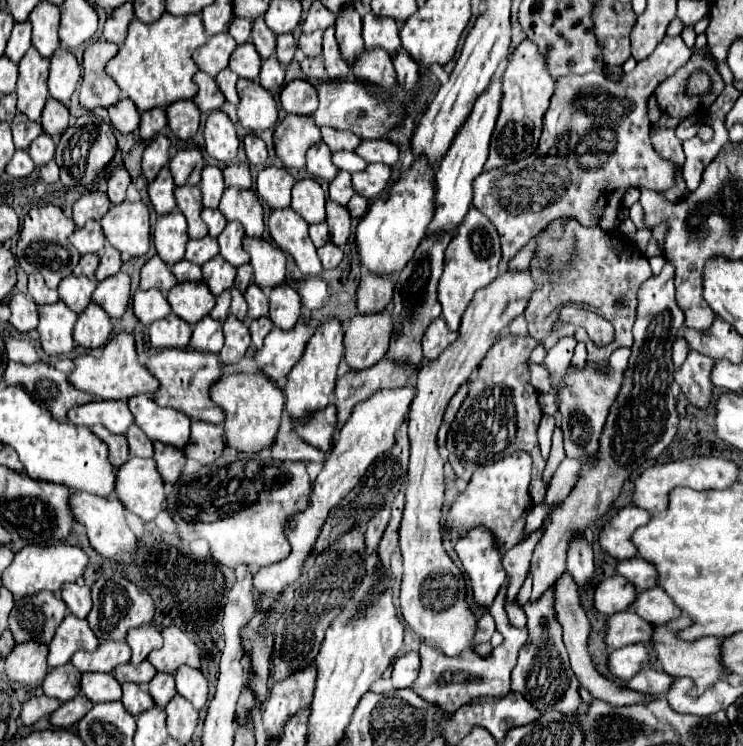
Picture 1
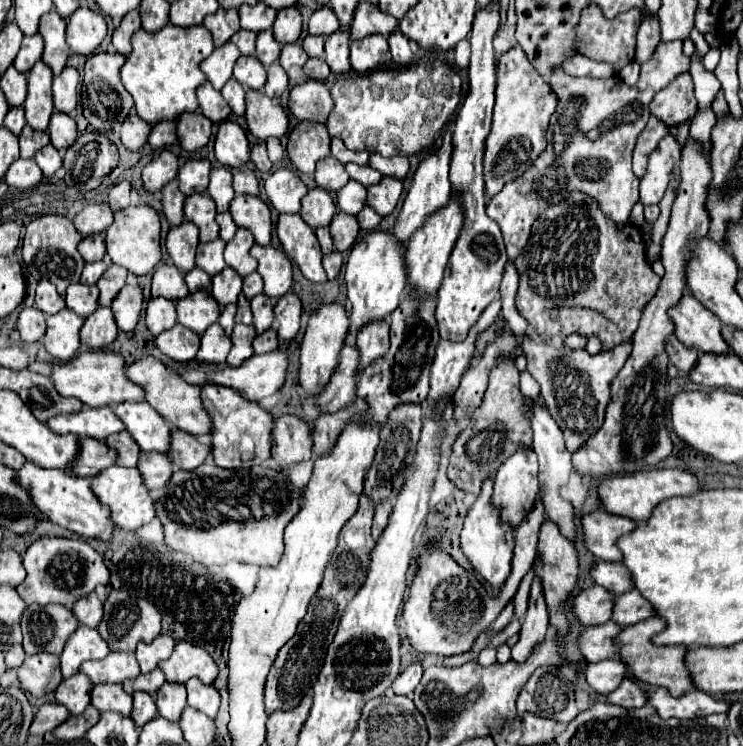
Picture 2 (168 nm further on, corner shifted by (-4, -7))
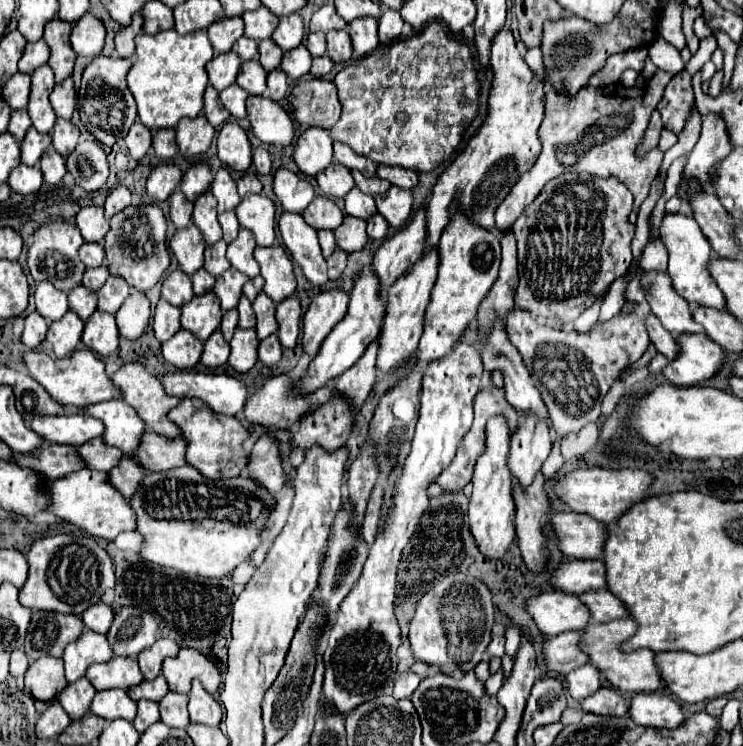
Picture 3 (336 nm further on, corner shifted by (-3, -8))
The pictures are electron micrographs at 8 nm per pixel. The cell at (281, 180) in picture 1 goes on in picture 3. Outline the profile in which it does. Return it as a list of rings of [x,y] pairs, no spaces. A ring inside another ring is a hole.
[[[280,168],[274,174],[272,190],[286,212],[302,212],[314,198],[312,184],[286,168]]]

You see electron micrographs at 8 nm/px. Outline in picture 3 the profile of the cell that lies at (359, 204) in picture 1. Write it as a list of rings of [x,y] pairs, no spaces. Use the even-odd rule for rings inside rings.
[[[380,214],[370,216],[370,218],[366,220],[366,224],[368,224],[368,236],[374,238],[374,240],[384,238],[386,232],[388,232],[388,224],[386,224],[386,220],[384,220]]]

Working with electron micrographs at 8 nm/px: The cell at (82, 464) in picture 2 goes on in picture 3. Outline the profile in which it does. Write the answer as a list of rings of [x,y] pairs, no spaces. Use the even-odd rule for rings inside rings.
[[[44,444],[42,448],[22,456],[20,452],[14,452],[14,458],[20,466],[36,470],[48,480],[58,480],[84,468],[84,460],[78,456],[78,448],[66,444]]]

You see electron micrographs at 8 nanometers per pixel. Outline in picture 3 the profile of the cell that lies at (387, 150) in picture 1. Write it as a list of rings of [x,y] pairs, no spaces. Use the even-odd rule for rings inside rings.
[[[384,164],[378,166],[378,172],[376,172],[378,178],[384,178],[388,180],[390,184],[394,186],[400,186],[404,190],[410,190],[416,186],[418,182],[418,174],[414,170],[408,170],[408,168],[386,168]]]

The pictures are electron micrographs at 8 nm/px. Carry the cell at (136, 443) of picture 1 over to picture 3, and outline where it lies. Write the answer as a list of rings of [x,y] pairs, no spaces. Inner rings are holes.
[[[94,438],[86,444],[82,444],[78,448],[78,452],[86,460],[88,468],[104,470],[104,472],[108,472],[108,468],[114,468],[114,464],[118,464],[118,460],[124,458],[122,450],[110,448],[102,438]]]

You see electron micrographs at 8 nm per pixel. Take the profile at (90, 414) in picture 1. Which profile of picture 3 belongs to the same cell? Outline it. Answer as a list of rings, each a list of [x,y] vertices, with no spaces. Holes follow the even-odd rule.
[[[82,412],[68,416],[36,416],[30,428],[46,442],[72,446],[82,446],[86,440],[102,436],[102,420],[82,416]]]

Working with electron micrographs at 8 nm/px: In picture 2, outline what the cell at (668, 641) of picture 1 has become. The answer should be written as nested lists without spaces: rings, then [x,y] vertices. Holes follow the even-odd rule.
[[[649,617],[641,623],[623,627],[617,635],[615,635],[615,643],[619,645],[619,659],[627,665],[631,677],[645,681],[649,685],[657,685],[657,687],[665,687],[671,695],[683,695],[683,691],[691,689],[691,679],[687,679],[687,667],[683,667],[683,651],[687,651],[687,647],[659,647],[651,643],[651,635],[663,631],[665,623],[659,617]]]

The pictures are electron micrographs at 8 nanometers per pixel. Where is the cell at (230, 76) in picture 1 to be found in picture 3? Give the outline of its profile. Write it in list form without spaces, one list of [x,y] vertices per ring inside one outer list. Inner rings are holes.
[[[232,84],[230,88],[220,92],[222,104],[236,118],[246,118],[246,98],[248,98],[248,92],[242,90],[238,84]]]

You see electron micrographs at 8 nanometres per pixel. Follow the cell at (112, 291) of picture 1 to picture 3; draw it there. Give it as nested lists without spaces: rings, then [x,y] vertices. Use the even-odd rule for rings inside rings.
[[[132,290],[130,296],[124,300],[122,308],[116,312],[116,324],[118,324],[120,336],[128,340],[140,338],[148,326],[150,316],[152,316],[152,310],[150,310],[148,298],[142,292]]]

